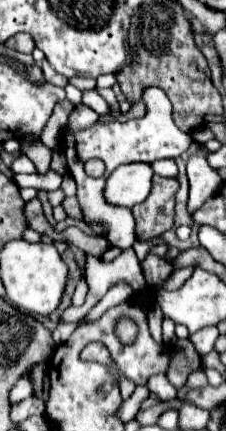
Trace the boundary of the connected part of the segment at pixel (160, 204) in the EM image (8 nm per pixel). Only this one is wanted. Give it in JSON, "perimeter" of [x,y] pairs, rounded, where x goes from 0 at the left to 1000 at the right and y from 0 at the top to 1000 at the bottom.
{"perimeter":[[[681,406],[681,434],[655,462],[619,476],[593,476],[602,508],[602,555],[664,559],[743,536],[770,517],[770,452],[788,443],[779,415],[726,415]]]}

